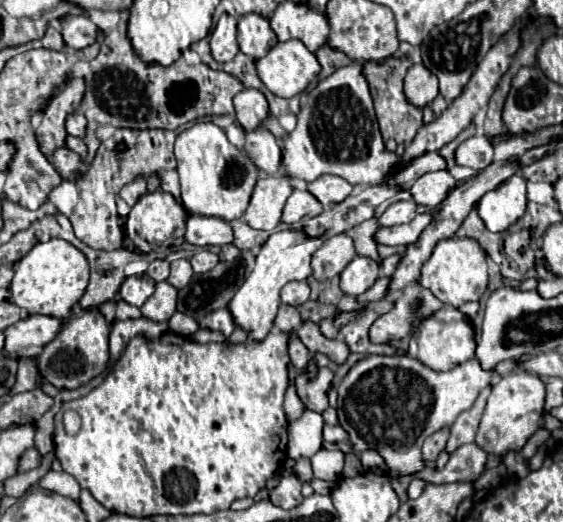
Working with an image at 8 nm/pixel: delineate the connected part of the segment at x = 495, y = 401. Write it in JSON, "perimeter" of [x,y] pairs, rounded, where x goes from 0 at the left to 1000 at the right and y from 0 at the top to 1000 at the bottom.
{"perimeter":[[[920,709],[913,716],[892,720],[892,728],[874,743],[874,755],[867,759],[853,824],[845,831],[845,851],[863,866],[877,870],[885,877],[899,874],[902,866],[924,866],[938,839],[959,820],[963,782],[970,762],[970,739],[959,724],[945,720],[934,709]]]}

